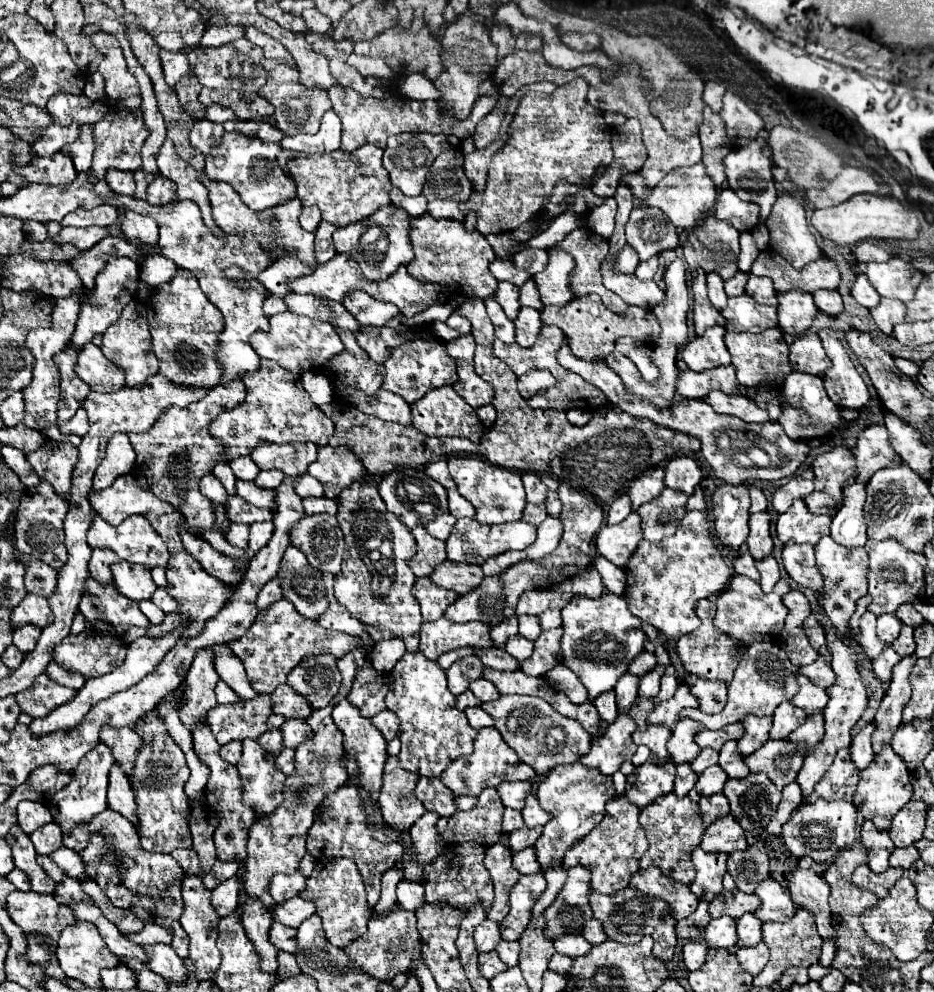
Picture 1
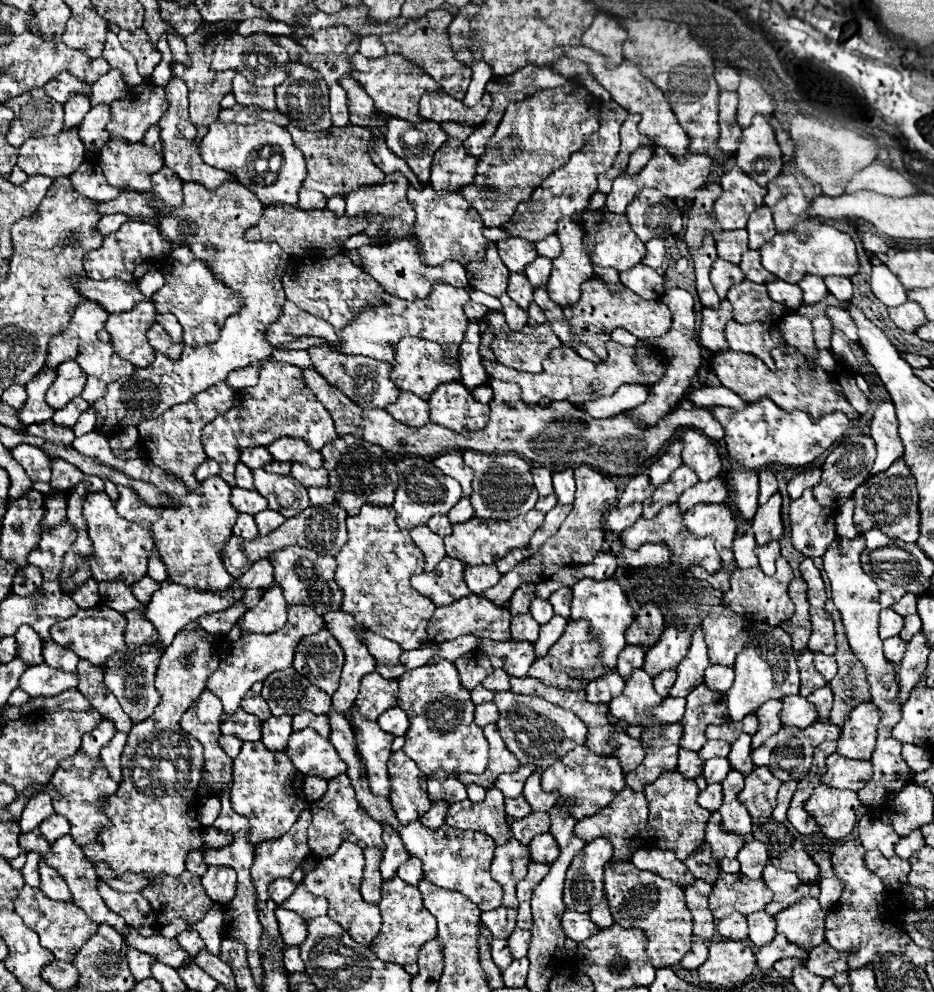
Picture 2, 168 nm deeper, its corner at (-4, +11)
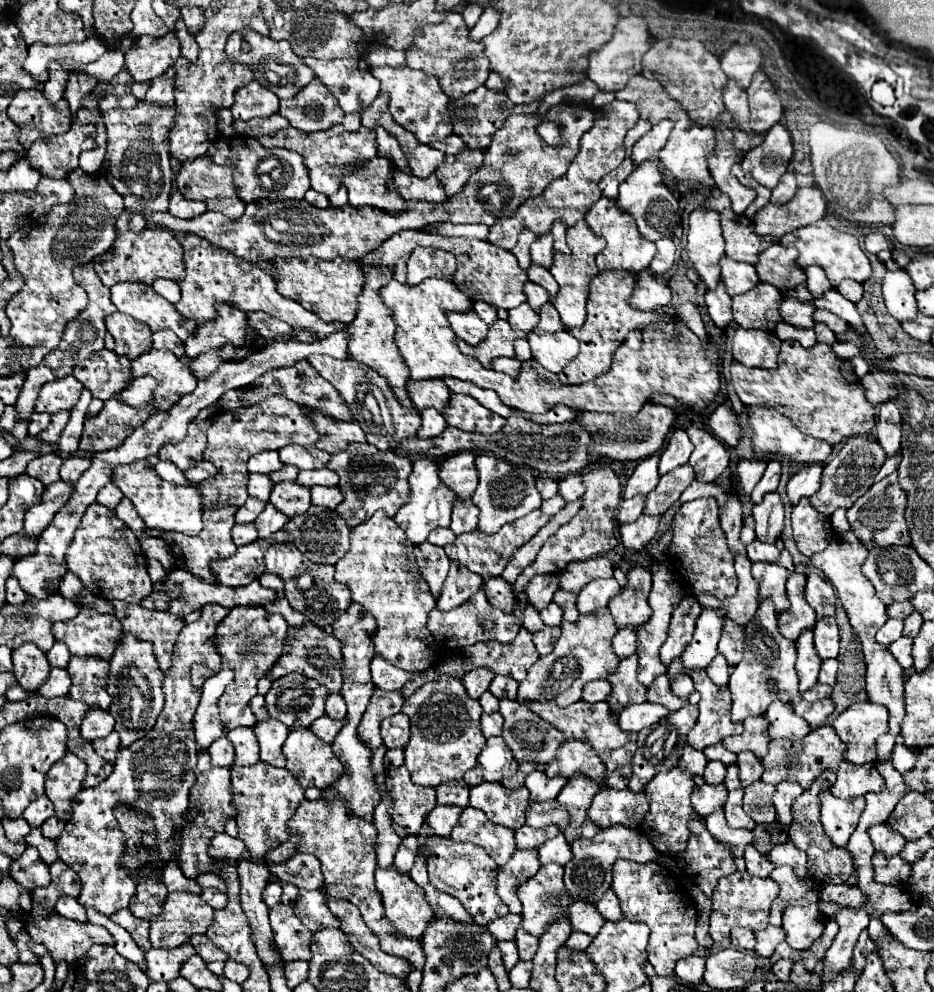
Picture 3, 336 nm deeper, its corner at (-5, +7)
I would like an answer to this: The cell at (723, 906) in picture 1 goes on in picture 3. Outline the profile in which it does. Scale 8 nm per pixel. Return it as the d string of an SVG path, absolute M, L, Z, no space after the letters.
M735 872L723 880L719 880L719 884L713 890L713 910L711 910L711 938L715 942L721 942L725 938L729 938L729 932L735 926L743 926L743 928L751 928L751 930L759 930L765 928L769 924L769 908L771 902L777 898L779 894L779 886L771 880L771 878L757 878L757 876L749 876L747 872Z

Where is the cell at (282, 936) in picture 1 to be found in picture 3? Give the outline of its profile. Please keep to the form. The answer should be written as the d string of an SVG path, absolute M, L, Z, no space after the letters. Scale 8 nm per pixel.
M277 904L269 910L271 930L275 936L275 944L283 960L311 960L311 932L301 924L301 920L293 914L291 904Z

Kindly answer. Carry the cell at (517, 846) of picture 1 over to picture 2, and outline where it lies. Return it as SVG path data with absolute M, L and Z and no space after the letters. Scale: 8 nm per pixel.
M534 812L512 824L514 838L520 840L520 844L524 844L524 846L528 846L534 836L544 834L548 830L550 830L550 816L546 812Z

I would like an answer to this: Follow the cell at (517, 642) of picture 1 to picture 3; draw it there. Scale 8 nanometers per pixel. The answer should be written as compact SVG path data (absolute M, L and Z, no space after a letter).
M527 606L523 612L523 628L529 630L531 634L535 634L543 628L543 620L539 618L539 612L533 606Z

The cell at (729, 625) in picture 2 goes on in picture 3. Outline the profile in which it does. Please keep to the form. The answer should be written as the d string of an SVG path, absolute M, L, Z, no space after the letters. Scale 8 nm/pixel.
M725 620L723 636L719 640L719 654L725 656L729 666L735 666L743 658L743 642L745 642L745 628L735 624L733 620Z

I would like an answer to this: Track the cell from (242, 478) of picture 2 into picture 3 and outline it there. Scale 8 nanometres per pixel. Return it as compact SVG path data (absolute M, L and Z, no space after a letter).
M251 474L251 476L249 476L247 490L249 490L249 496L267 502L267 500L269 500L269 494L271 494L271 486L273 486L273 482L271 482L269 476L263 476L263 474Z

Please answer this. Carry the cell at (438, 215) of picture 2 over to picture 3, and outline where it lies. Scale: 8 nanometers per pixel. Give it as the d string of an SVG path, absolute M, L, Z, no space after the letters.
M395 172L393 176L397 194L405 200L405 202L429 202L429 204L441 204L447 200L443 186L439 184L437 176L431 174L427 178L417 178L417 176L409 176L403 172Z

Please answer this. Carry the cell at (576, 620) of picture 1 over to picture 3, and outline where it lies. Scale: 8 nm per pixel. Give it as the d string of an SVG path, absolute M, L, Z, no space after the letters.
M615 578L591 580L591 584L587 584L577 596L577 610L579 614L595 614L607 608L609 600L619 592L621 592L621 586L617 584Z

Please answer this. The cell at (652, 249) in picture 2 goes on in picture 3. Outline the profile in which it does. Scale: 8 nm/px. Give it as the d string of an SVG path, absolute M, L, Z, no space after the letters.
M661 238L655 244L657 244L657 254L651 260L649 270L653 270L655 274L665 274L675 262L675 244L671 238Z

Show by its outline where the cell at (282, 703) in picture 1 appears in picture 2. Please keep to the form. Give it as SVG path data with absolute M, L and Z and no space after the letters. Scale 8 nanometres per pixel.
M294 668L270 674L264 680L262 698L268 702L272 716L294 716L302 710L326 714L332 704L332 698L324 690L310 684L310 680L306 680L306 676L300 676Z

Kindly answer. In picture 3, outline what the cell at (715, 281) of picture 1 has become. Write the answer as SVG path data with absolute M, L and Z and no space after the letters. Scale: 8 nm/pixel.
M721 258L719 264L721 264L721 282L723 282L725 290L729 292L729 296L747 292L759 282L757 272L751 264L735 262L729 258Z

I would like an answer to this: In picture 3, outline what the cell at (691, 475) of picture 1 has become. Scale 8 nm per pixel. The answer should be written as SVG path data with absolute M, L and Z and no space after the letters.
M689 426L687 436L695 446L689 458L689 464L695 468L695 478L699 482L715 482L729 466L727 446L705 428Z

